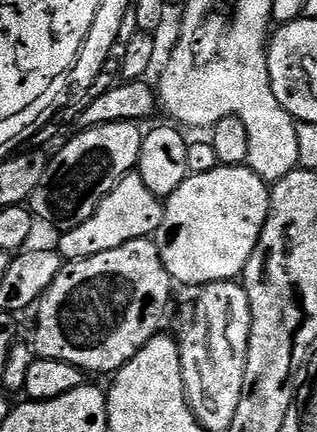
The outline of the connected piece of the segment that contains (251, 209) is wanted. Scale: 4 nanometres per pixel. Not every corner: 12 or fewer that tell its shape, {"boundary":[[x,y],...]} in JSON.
{"boundary":[[243,165],[190,175],[154,240],[173,282],[239,278],[270,212]]}

